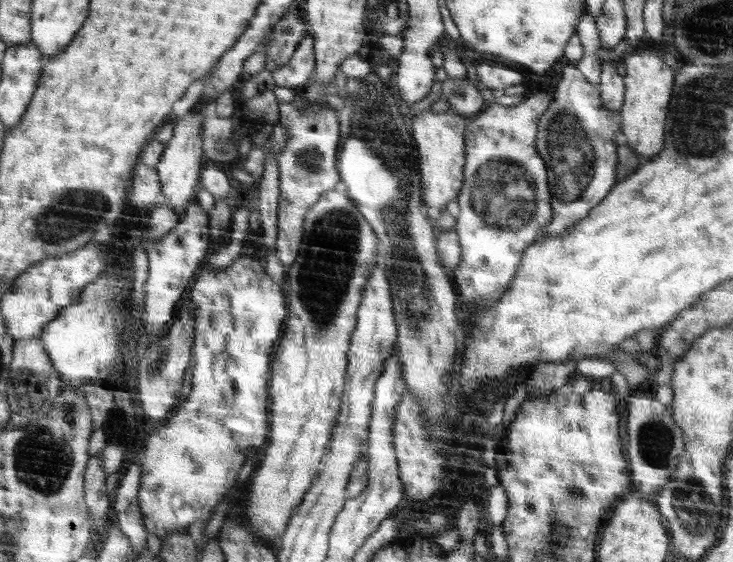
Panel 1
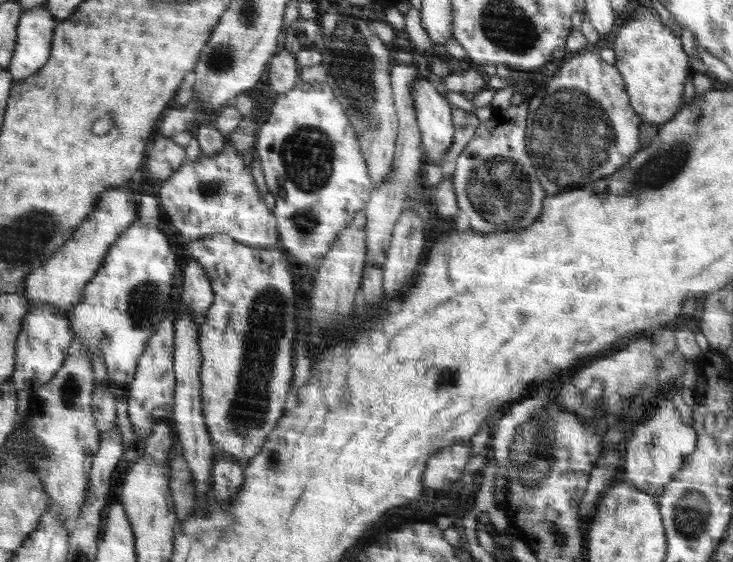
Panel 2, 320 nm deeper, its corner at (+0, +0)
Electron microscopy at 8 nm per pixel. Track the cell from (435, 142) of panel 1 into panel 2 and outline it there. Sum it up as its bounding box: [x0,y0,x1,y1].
[413,78,454,164]

